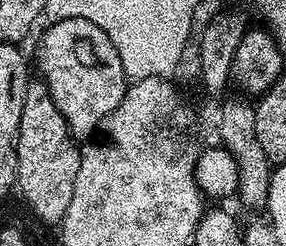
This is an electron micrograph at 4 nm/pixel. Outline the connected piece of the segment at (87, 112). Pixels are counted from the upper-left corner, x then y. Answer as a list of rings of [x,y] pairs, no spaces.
[[[70,17],[47,25],[49,27],[36,47],[35,70],[36,67],[40,70],[39,78],[48,86],[54,105],[58,105],[58,113],[66,117],[73,139],[91,140],[101,130],[104,120],[114,113],[114,109],[118,109],[124,96],[126,76],[122,59],[118,57],[110,37],[106,37],[94,21]]]

